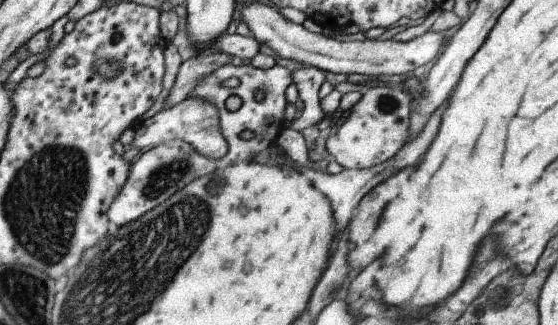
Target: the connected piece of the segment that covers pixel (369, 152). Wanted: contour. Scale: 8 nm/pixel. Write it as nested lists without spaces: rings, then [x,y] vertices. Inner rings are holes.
[[[371,87],[325,130],[325,148],[343,168],[369,168],[392,157],[409,139],[411,97],[404,89]]]

